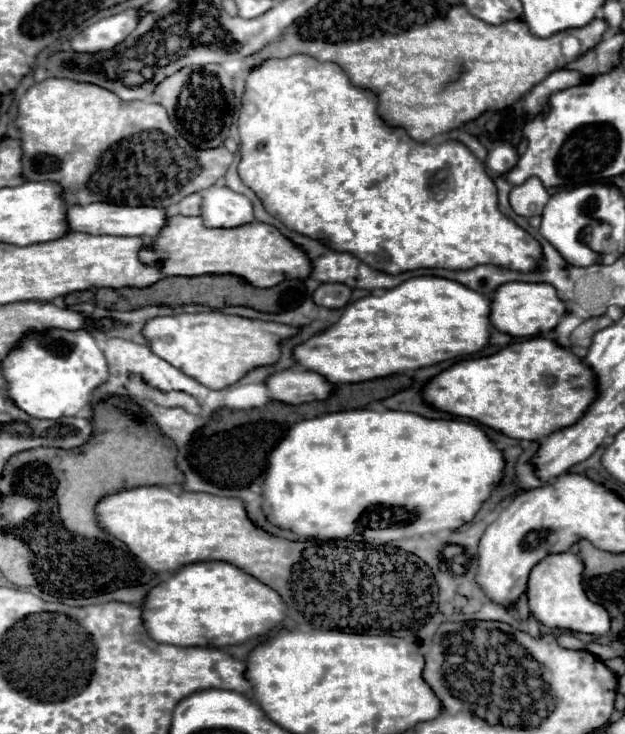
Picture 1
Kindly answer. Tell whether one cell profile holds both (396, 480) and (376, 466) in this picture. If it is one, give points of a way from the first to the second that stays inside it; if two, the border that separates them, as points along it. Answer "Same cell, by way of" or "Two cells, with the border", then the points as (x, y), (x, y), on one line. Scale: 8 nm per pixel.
Same cell, by way of (387, 471)

